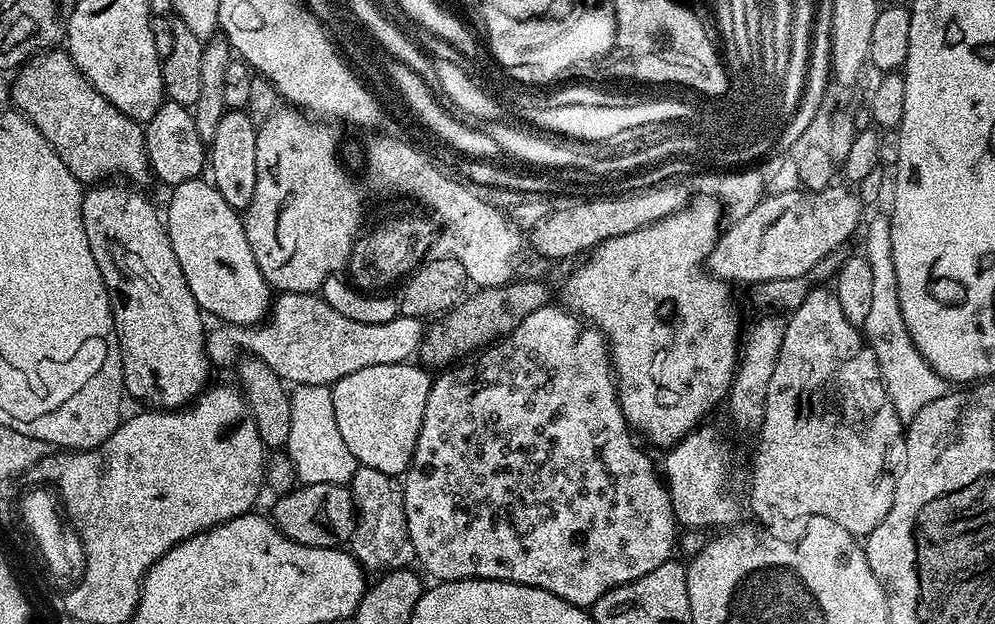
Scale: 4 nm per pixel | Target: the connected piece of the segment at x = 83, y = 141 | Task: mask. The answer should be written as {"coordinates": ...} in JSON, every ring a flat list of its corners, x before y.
{"coordinates":[[45,50,31,57,15,76,16,81,13,79,10,84,10,100,15,111,23,114,34,126,38,126,42,138,50,142,52,149,62,158,66,170,70,170,72,177,79,180,81,185,95,185,101,178,111,177,108,176,111,172,121,172,124,175,121,177,132,182,149,179,150,169,141,121,132,120,122,114,122,110,110,106,110,102,106,102,106,98,102,98,102,94,98,94,98,90,94,90,92,83,80,73,67,51]]}

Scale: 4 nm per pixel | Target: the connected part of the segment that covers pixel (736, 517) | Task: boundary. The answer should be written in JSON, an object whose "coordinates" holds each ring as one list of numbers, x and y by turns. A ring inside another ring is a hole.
{"coordinates":[[704,427,693,428,688,435,663,453,662,472,666,477,668,491,672,493,672,509,676,515,676,523,681,529,716,528,712,530,724,530,729,526,739,525,742,520,740,504,736,501,735,494,728,489,728,479,732,476,732,456,728,453,727,446,720,444,719,438,710,429]]}

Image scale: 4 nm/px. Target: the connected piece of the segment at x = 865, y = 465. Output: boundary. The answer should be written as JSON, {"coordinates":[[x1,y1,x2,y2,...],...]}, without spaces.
{"coordinates":[[819,286,812,289,802,306,790,312,784,326,782,350,778,354,778,362,774,366,774,375,770,377,770,390,766,390,766,406,764,407,764,421,758,433,760,441,756,444,756,457,752,460,752,512,757,521,764,526,772,526,775,520,800,520,803,516,825,516,838,528,844,528,851,536,867,538,890,514,890,506,894,502,896,477,904,466,906,454,905,421,898,418,894,410,894,402,886,394,886,386,880,377,878,362,874,358,874,350,864,339,863,331,846,318,842,310,842,302,836,297,835,291,828,286]]}

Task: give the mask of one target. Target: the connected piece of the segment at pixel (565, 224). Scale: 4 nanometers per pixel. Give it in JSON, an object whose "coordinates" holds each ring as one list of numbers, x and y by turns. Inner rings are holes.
{"coordinates":[[665,182,655,188,641,190,623,196,609,196,602,200,585,200,569,203,569,208,560,208,543,217,540,225,530,232,530,244,540,256,548,260,564,260,567,256,587,253,596,245,622,234,630,234,639,228,650,226,678,210,689,202,690,193,680,182]]}

